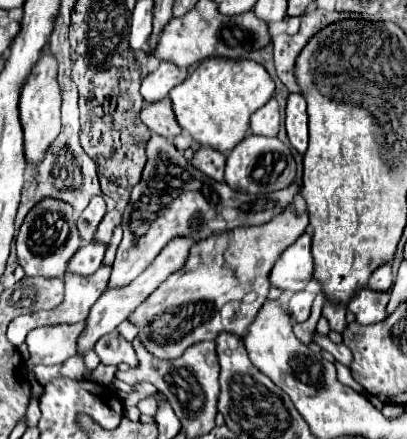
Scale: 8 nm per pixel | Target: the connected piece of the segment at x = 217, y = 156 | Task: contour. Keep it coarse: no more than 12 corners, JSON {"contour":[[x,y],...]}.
{"contour":[[201,147],[191,161],[207,177],[223,181],[225,155]]}

